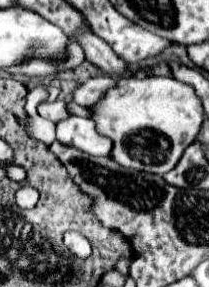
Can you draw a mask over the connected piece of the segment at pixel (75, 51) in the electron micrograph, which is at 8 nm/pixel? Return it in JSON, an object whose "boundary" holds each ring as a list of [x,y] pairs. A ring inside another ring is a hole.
{"boundary":[[[71,42],[71,44],[67,46],[67,66],[63,66],[63,72],[79,66],[83,60],[85,60],[85,54],[83,54],[81,46],[75,44],[75,42]]]}

